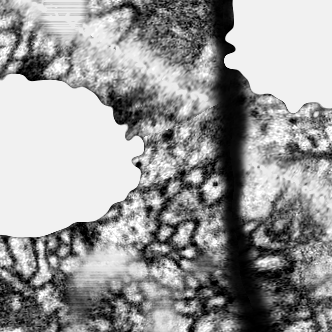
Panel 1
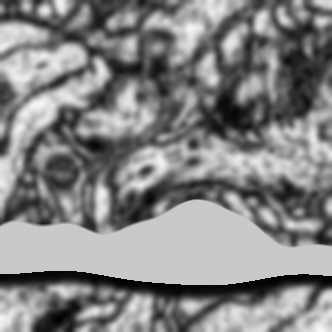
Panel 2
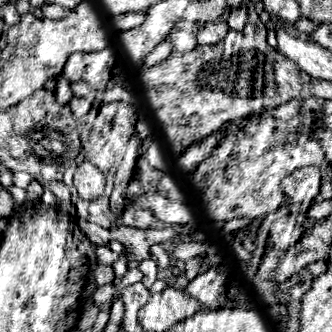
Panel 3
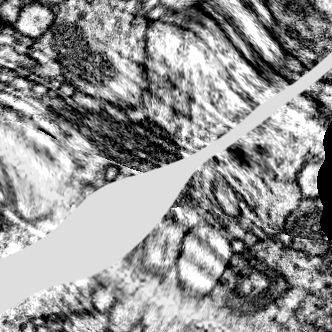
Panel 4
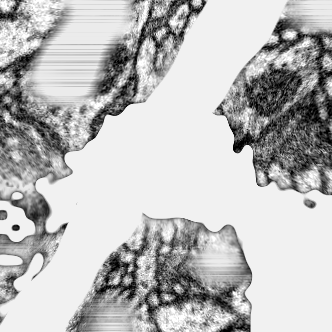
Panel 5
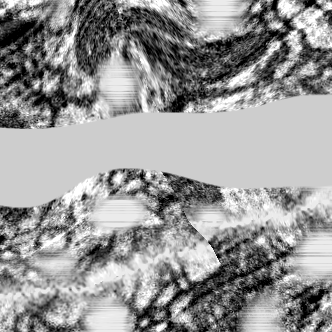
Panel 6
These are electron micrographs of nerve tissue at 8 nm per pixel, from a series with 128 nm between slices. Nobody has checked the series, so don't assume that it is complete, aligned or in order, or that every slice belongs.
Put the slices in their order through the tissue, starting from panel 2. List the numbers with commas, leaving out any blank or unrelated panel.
2, 5, 3, 6, 4, 1

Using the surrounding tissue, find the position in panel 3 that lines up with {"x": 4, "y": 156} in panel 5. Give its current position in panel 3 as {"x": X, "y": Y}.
{"x": 45, "y": 158}

